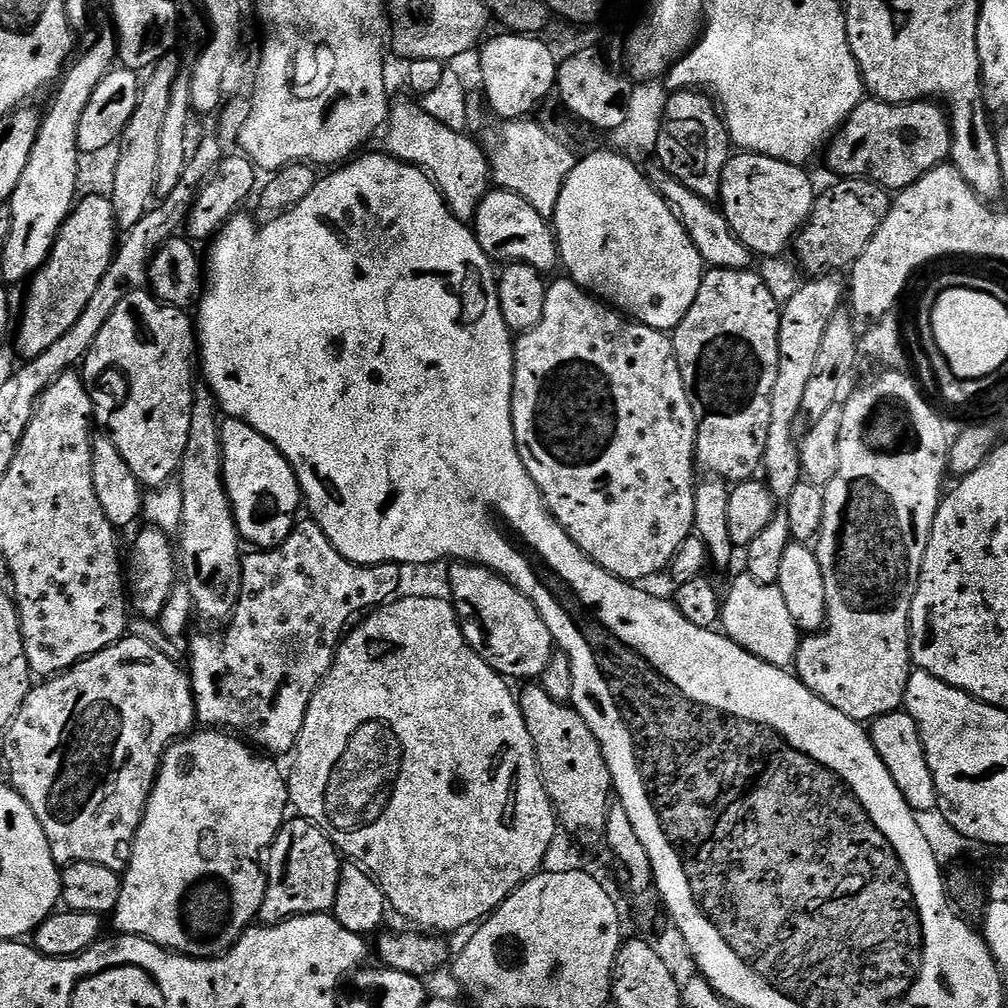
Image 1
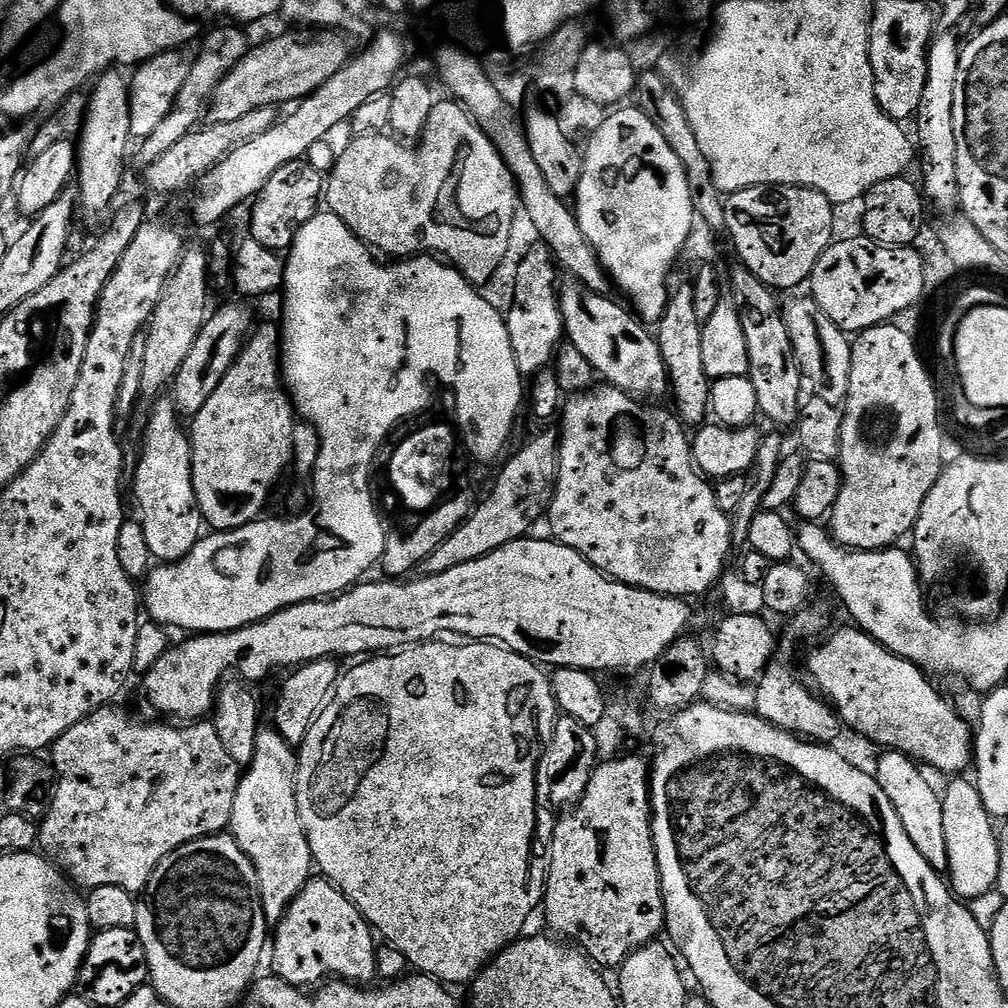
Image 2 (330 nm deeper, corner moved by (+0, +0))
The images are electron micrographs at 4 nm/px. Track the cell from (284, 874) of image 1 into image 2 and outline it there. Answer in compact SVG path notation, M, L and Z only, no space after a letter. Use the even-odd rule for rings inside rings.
M313 878L294 898L283 920L275 925L274 939L270 944L270 960L272 956L275 975L298 988L307 989L308 984L316 986L329 978L368 986L378 976L377 947L378 940L372 925L352 899L331 880Z

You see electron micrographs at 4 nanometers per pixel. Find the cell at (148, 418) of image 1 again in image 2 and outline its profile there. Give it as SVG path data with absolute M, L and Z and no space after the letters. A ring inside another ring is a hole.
M157 399L153 403L157 404L153 406L152 413L148 416L148 425L144 428L144 453L141 454L140 465L136 468L136 500L140 503L139 515L146 530L146 542L150 546L153 561L175 562L194 550L194 546L202 539L206 521L200 513L198 498L194 494L192 437L185 421L177 412L175 403L171 399L164 399Z

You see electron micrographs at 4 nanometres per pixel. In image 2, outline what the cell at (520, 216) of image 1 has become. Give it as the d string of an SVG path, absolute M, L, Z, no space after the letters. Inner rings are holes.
M568 278L565 284L563 281L558 291L567 339L590 362L596 374L604 375L609 385L638 398L669 395L670 377L659 339L653 333L651 336L627 307L624 309L618 301L604 296L608 294L575 278Z

